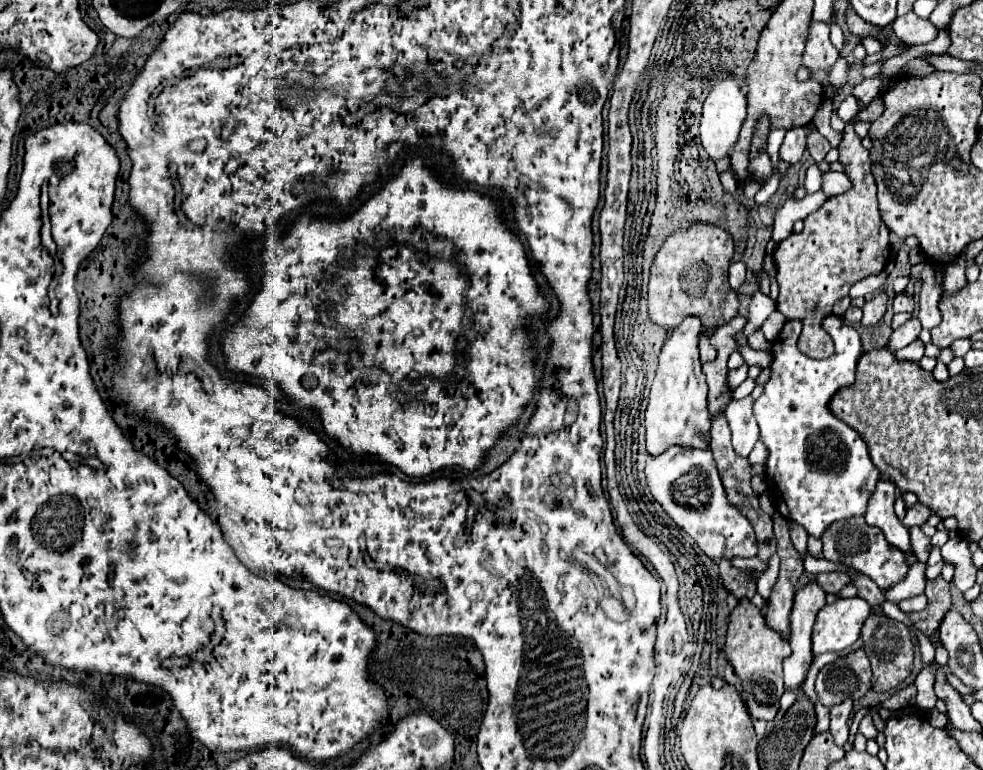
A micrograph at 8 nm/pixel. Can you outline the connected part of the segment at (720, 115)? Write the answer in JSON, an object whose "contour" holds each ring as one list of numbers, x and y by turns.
{"contour":[[735,78,719,80,711,88,707,100,703,102,703,116,701,116,701,126,699,126,701,144,703,144,705,152,709,154,709,158,719,160,731,152,735,140,739,138,739,128,743,126,743,120,747,116,745,110,747,110,747,98,741,92,741,86]]}

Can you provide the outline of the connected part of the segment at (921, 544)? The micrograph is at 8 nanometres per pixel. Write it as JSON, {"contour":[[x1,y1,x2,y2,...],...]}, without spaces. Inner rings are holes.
{"contour":[[911,528,911,544,913,544,913,552,917,556,919,562,926,563,931,549,931,540,923,534,921,528]]}

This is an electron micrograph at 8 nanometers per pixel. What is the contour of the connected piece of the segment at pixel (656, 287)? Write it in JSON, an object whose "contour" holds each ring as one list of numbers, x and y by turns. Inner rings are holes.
{"contour":[[693,224,691,228,673,232,667,238,667,242,663,244,663,248,659,250,659,254,655,258,655,264,651,268,649,300,647,300,649,320,653,324,665,328,667,332,671,332,671,330,675,330,675,326,679,326,683,322,683,318,699,316,703,320,703,330,699,332,699,336,703,336,711,328,717,330,725,322,733,320,737,316,739,300,737,300,737,294,731,290,731,286,727,282,727,268,731,264,731,256,733,256,733,240,721,228,715,228,711,224]]}

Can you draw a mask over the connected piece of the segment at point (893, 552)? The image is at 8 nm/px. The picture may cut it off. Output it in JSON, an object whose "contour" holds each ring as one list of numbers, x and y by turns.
{"contour":[[855,516,849,520,841,520,831,524,831,528,823,534,823,558,825,560,833,560,833,562,843,562,855,570,859,570,861,574,869,576,883,592,889,590,891,586,895,586,897,582,901,582,907,576,909,564,905,562,905,556,901,550,893,548,883,532,875,526,867,526,865,518]]}

